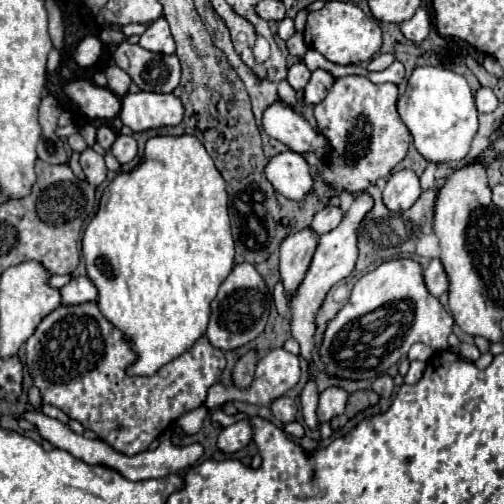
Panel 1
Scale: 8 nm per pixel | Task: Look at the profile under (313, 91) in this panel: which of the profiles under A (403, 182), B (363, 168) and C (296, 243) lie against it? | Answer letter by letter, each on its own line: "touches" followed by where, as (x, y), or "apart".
A: apart
B: touches (327, 93)
C: apart

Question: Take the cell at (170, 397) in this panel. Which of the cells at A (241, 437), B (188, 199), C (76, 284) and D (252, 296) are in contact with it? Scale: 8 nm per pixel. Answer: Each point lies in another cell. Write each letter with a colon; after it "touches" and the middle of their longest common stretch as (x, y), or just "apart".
A: apart
B: touches (133, 346)
C: touches (79, 303)
D: touches (213, 345)

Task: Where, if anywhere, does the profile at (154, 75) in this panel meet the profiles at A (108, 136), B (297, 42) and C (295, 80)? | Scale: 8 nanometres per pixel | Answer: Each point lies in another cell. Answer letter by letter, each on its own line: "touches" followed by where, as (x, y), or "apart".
A: apart
B: apart
C: apart

